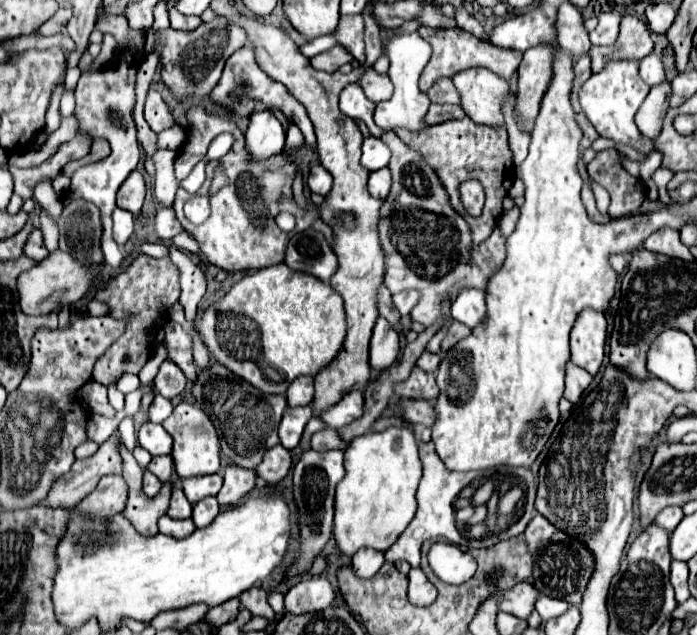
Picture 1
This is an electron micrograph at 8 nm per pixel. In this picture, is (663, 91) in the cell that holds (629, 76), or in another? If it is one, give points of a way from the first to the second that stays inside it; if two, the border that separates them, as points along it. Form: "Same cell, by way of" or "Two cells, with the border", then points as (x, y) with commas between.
Two cells, with the border (644, 141), (642, 134), (635, 124), (634, 117), (643, 105), (645, 98), (649, 95), (651, 87)

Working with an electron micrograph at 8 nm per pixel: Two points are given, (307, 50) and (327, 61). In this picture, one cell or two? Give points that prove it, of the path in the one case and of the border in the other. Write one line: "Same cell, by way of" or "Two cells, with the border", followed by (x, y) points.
Two cells, with the border (310, 59), (313, 58), (313, 56), (317, 56), (317, 54), (321, 54), (321, 52), (331, 50), (333, 46), (338, 45)

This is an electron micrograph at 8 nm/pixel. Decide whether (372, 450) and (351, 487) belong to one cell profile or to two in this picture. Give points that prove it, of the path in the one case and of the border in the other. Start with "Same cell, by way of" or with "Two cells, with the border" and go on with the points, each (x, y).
Same cell, by way of (358, 466)

